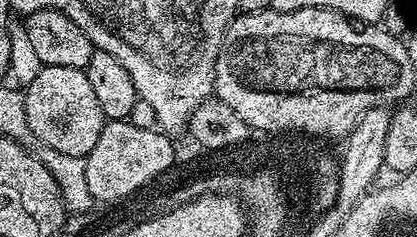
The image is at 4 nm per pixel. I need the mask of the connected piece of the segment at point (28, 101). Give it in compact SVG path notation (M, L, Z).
M42 66L39 76L24 87L23 93L27 124L31 124L31 132L35 132L43 144L55 148L55 152L63 152L63 156L80 158L95 148L107 119L103 108L99 108L99 99L91 89L91 80L87 80L84 70Z

